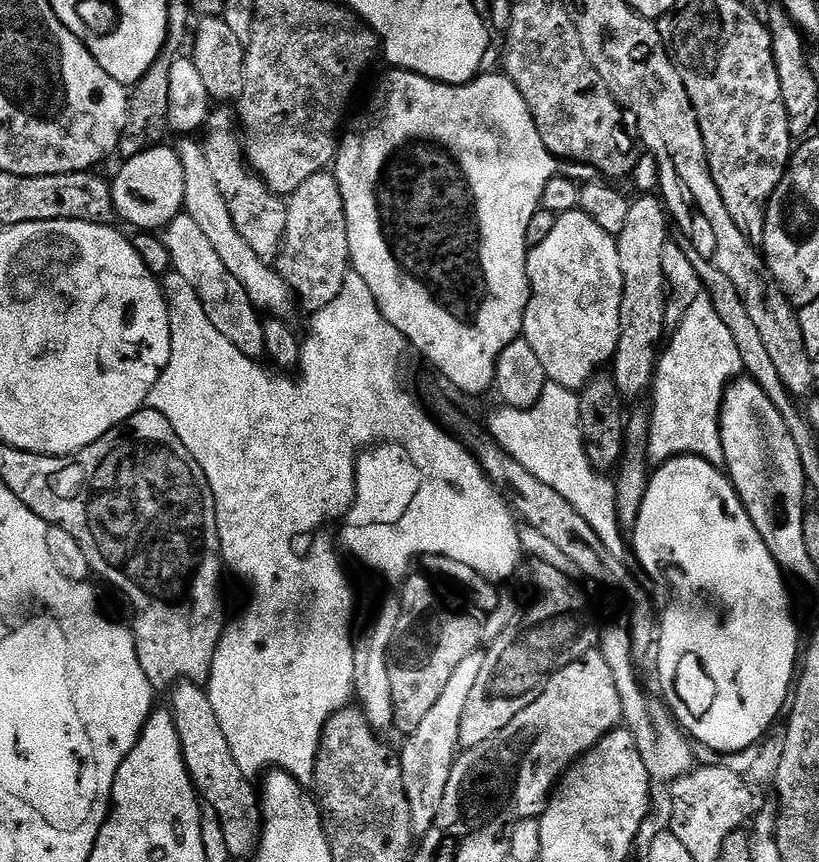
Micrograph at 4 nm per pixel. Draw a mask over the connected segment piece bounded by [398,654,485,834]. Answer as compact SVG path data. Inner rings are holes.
M473 654L462 658L462 666L454 670L450 682L446 682L446 690L442 690L442 698L430 706L425 716L421 716L415 725L416 733L404 744L404 753L398 759L404 769L404 789L408 792L410 812L417 833L427 834L438 818L440 807L444 805L444 795L457 763L456 750L460 745L460 727L462 714L466 710L467 696L479 680L479 672L484 667L485 657Z

